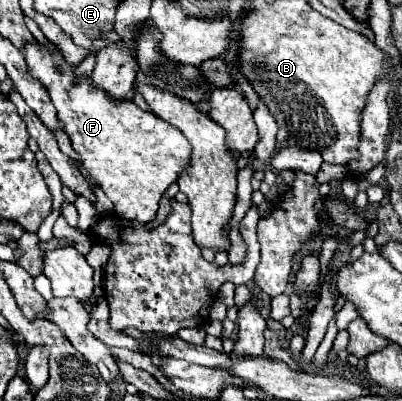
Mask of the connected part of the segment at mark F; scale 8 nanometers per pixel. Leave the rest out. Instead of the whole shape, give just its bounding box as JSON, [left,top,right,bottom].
[24,45,192,221]

